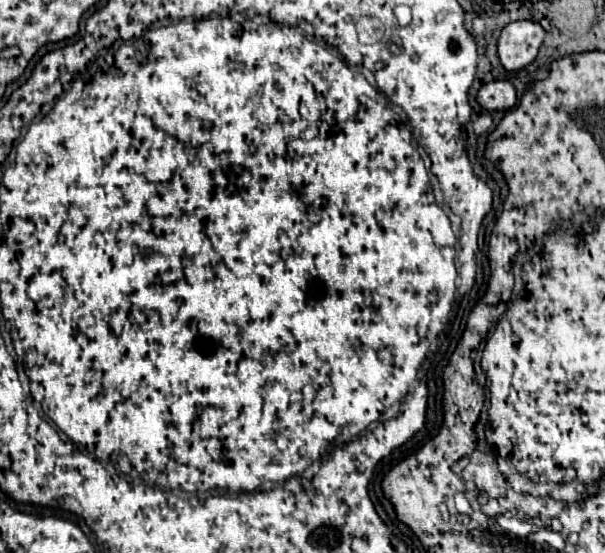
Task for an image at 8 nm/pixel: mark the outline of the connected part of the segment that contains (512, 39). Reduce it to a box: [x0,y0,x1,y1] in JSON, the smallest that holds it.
[497,20,545,70]

